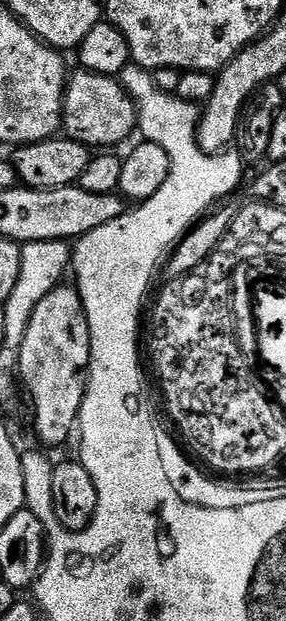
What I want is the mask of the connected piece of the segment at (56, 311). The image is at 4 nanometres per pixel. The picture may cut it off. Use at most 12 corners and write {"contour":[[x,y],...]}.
{"contour":[[56,286],[16,352],[46,447],[75,432],[90,331],[80,292]]}

